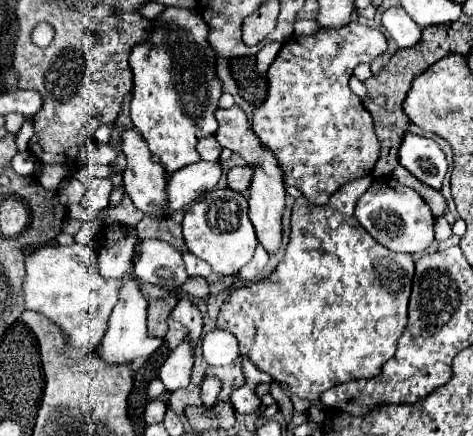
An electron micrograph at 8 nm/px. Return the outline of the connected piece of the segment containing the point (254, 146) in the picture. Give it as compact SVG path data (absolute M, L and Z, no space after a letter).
M232 105L230 109L218 109L216 111L216 121L218 121L218 131L216 131L216 141L222 147L228 147L230 151L238 153L244 161L248 161L248 167L254 169L252 181L250 181L250 221L256 229L256 237L260 245L272 255L282 241L282 211L284 211L284 179L280 171L280 163L276 163L274 155L256 139L254 131L250 129L246 113L238 107Z

